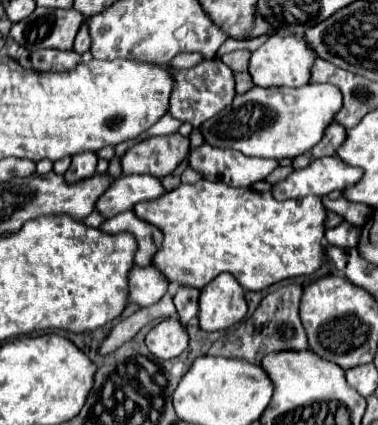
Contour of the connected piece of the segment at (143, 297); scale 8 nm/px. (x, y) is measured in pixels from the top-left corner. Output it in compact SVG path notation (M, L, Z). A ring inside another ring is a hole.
M133 267L129 273L129 301L139 307L149 307L157 303L167 293L169 281L157 271L157 267Z

